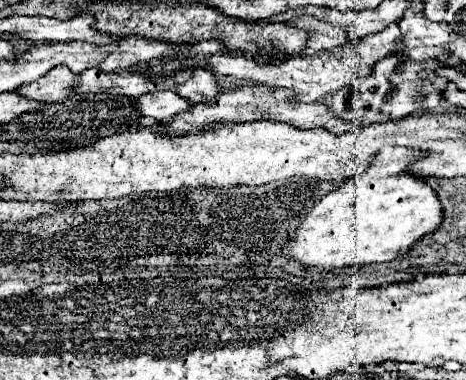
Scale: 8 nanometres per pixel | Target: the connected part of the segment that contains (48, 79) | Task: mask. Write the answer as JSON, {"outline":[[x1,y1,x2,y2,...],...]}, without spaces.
{"outline":[[53,67,41,79,27,83,17,89,17,93,35,99,35,101,65,101,69,93,73,93,73,85,77,83,77,75,65,67]]}

